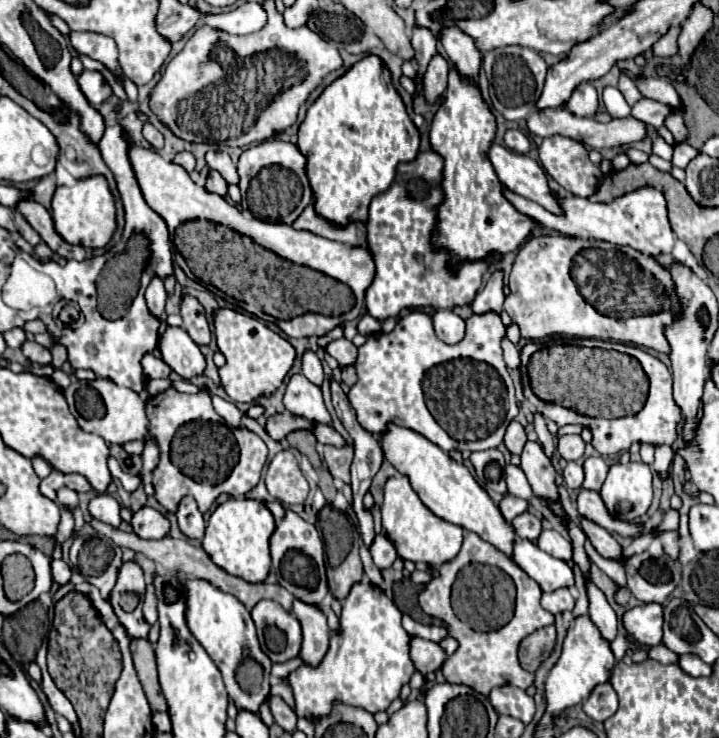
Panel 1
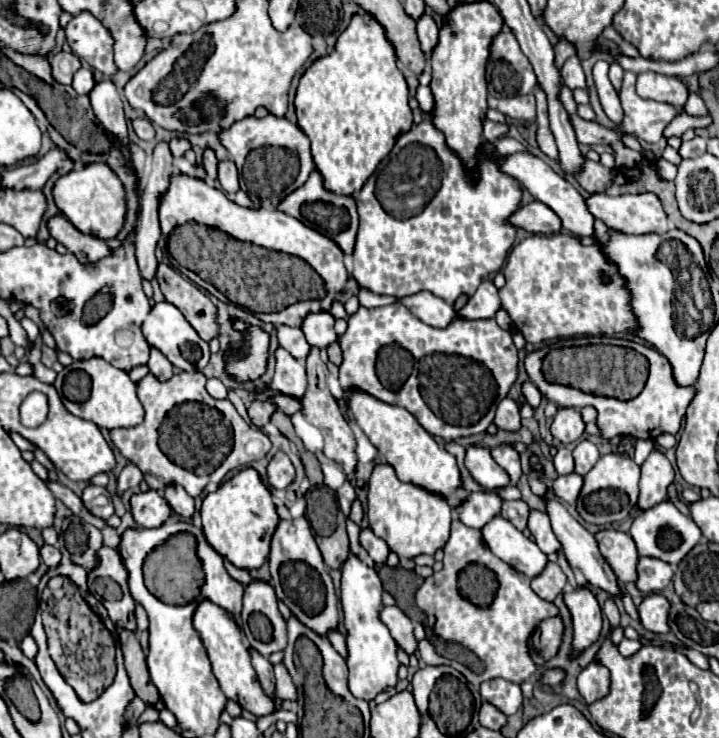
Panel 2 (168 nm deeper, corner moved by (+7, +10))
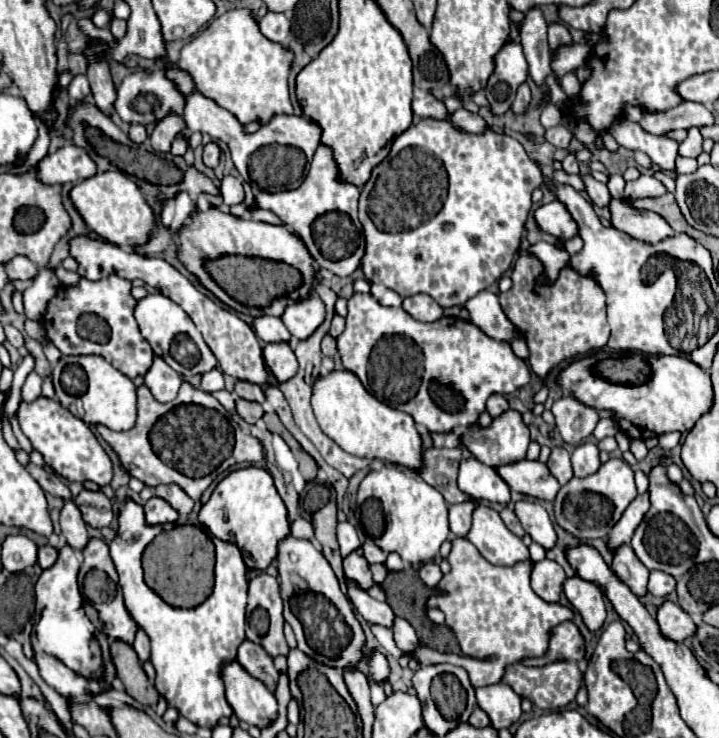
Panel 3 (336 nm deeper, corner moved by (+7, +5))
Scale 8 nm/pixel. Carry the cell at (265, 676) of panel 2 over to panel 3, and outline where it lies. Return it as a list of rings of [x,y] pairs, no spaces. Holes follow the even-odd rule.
[[[244,641],[238,649],[238,657],[236,661],[256,679],[260,679],[268,691],[276,691],[276,683],[278,683],[278,669],[274,667],[274,659],[264,651],[264,647],[252,643],[252,641]]]

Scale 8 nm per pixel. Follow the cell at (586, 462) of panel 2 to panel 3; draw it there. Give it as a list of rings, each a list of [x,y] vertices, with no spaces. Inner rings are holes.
[[[582,443],[572,451],[574,477],[588,477],[600,469],[598,447],[594,443]]]

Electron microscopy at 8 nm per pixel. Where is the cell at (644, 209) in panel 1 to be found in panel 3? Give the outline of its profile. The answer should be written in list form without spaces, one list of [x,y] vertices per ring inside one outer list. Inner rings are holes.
[[[612,199],[610,203],[612,213],[612,225],[624,233],[628,233],[634,239],[640,239],[644,243],[658,243],[666,237],[672,237],[674,231],[666,223],[664,217],[652,211],[634,209],[630,203]]]

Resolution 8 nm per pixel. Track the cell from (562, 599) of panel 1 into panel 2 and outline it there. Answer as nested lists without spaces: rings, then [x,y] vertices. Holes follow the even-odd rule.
[[[550,562],[550,564],[544,568],[544,572],[538,574],[538,576],[532,580],[532,590],[534,590],[540,598],[552,602],[552,600],[562,592],[564,584],[566,584],[564,572],[560,570],[558,564]]]

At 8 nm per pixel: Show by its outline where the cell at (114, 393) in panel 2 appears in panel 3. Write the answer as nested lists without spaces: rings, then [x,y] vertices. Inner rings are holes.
[[[78,355],[78,357],[62,357],[58,363],[58,397],[60,403],[70,409],[70,413],[84,423],[90,425],[106,425],[114,431],[126,431],[132,429],[136,423],[136,385],[132,379],[122,375],[118,369],[114,369],[104,357],[100,355]],[[84,373],[86,373],[86,389],[80,389],[84,385]]]

